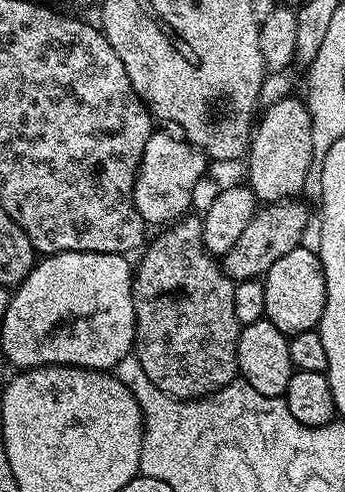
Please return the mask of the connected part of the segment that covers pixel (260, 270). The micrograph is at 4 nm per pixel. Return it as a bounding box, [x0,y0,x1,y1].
[223,197,309,281]

